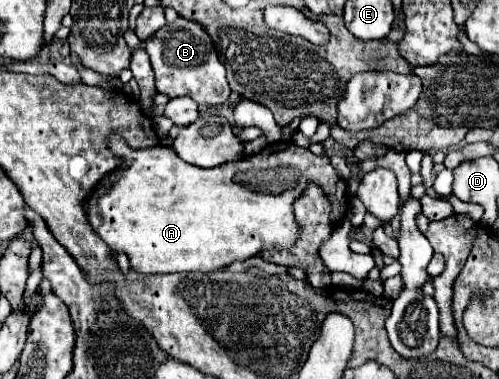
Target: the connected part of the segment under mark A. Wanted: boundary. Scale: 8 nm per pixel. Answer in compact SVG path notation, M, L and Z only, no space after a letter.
M120 135L108 137L108 147L124 163L88 197L86 211L94 231L118 253L124 251L136 273L182 273L182 271L216 271L234 261L244 261L262 251L290 249L298 241L300 227L294 219L292 203L306 191L306 185L318 183L334 207L330 221L340 223L348 213L346 181L338 177L328 157L316 157L310 149L302 149L292 141L268 143L260 153L242 161L226 163L216 169L202 169L182 161L172 147L150 147L134 151Z

